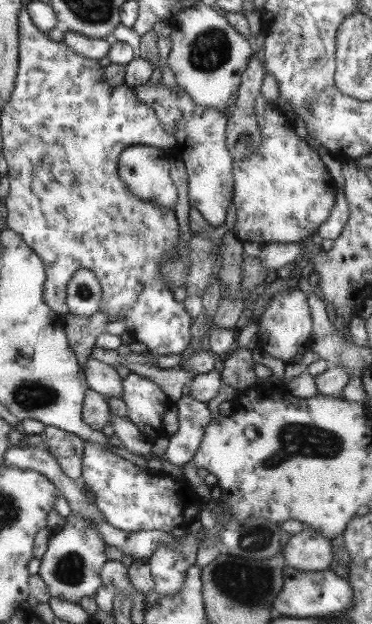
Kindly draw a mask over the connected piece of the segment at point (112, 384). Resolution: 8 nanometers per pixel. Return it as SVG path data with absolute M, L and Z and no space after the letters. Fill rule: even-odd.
M89 356L85 363L85 371L86 382L90 389L105 397L123 399L123 380L116 368Z

